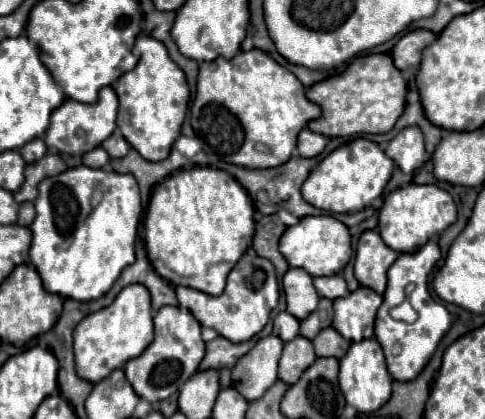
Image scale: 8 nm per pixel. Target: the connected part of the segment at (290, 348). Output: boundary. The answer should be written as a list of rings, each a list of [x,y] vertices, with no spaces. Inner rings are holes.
[[[297,335],[283,347],[283,355],[279,361],[279,379],[283,379],[287,385],[293,385],[301,377],[303,369],[307,369],[307,365],[311,365],[315,359],[317,355],[311,341]]]

